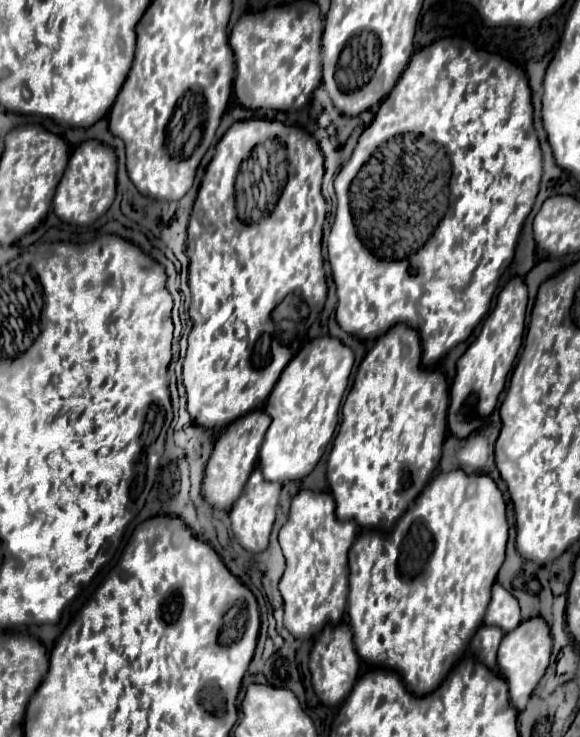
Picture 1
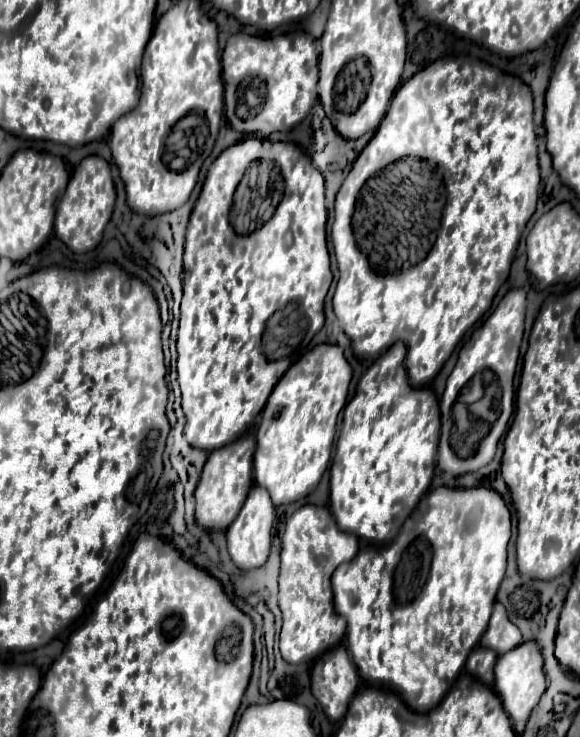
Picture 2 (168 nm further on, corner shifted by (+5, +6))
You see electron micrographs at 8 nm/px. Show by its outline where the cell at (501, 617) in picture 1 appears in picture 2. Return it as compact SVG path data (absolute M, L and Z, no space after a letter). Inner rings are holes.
M495 603L493 615L489 621L489 627L485 635L481 637L481 647L483 649L493 649L497 657L505 655L505 651L511 651L513 647L519 647L523 643L519 629L509 621L507 611L501 603Z

